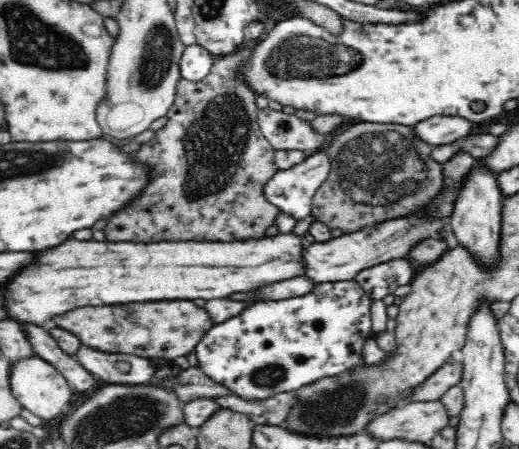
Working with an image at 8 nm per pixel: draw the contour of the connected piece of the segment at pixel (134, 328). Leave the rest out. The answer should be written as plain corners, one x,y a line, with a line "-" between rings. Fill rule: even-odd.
171,300
171,302
131,302
119,306
85,306
67,314
55,316
53,322
73,332
83,346
101,352
135,354
143,358
175,359
194,352
201,338
213,326
209,314
197,308
193,302

